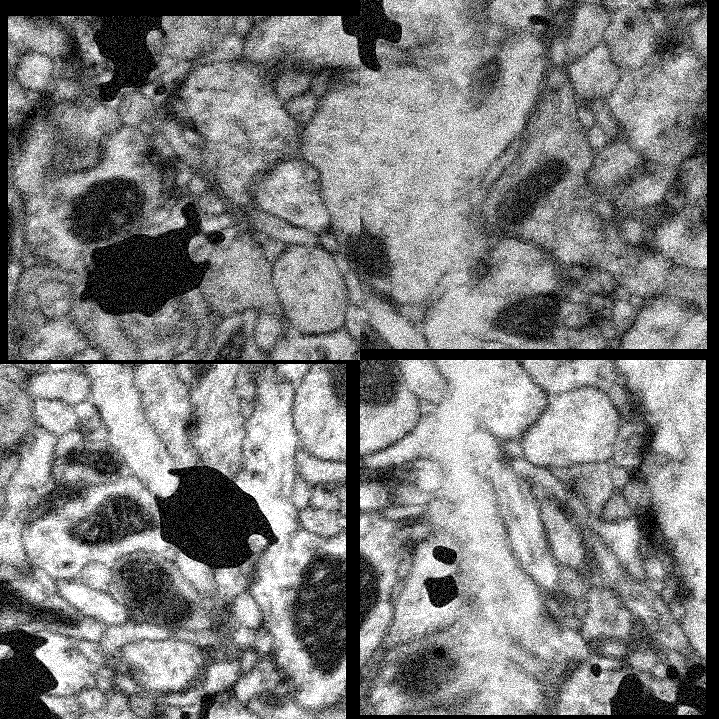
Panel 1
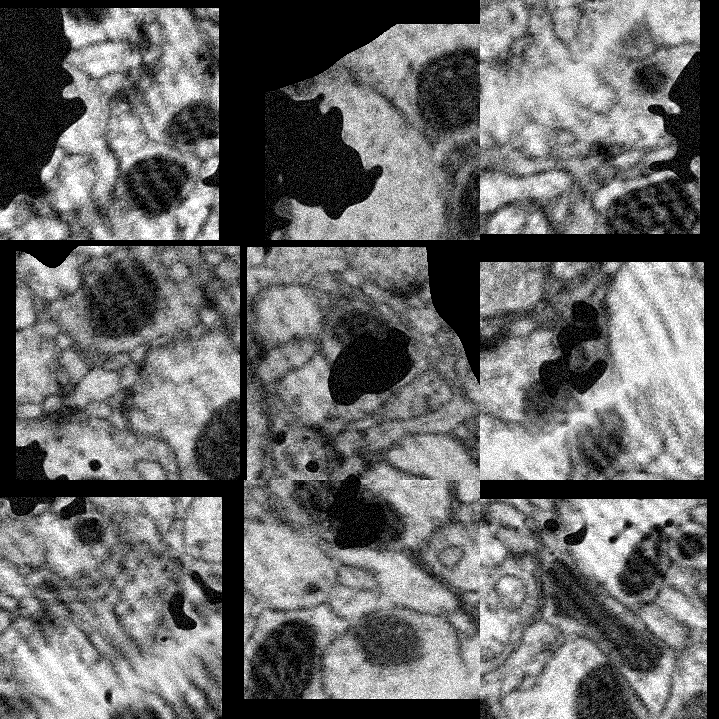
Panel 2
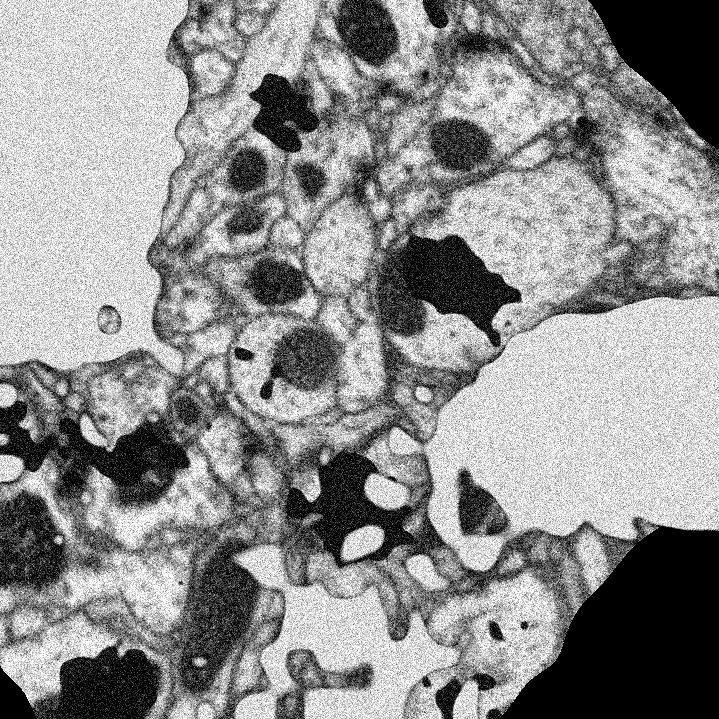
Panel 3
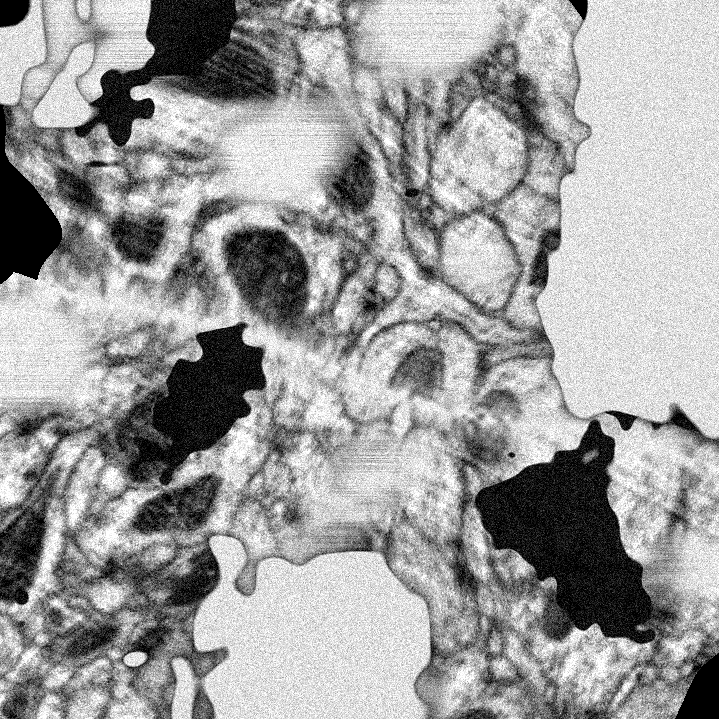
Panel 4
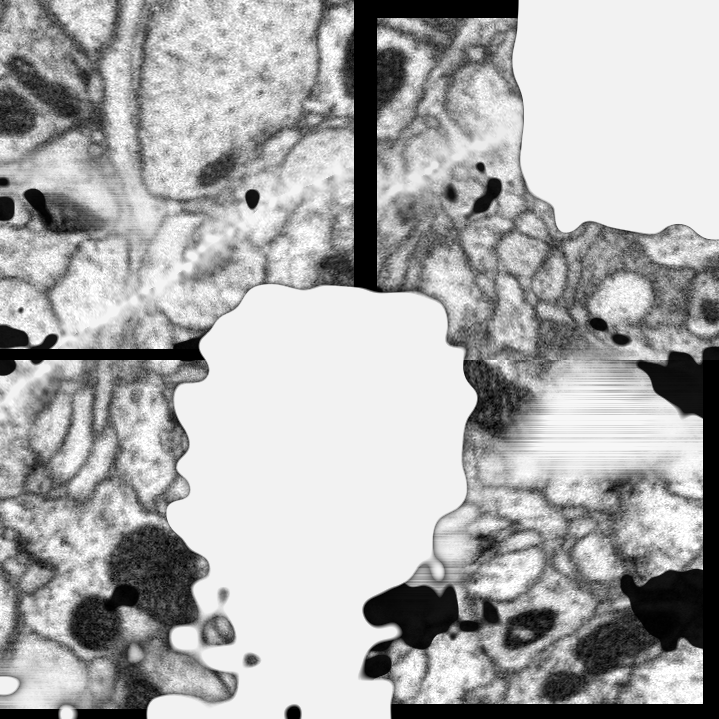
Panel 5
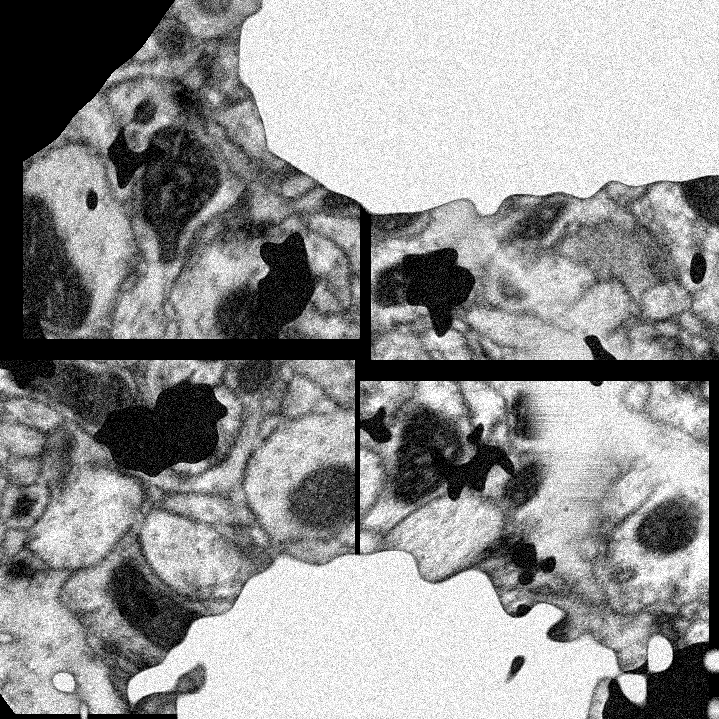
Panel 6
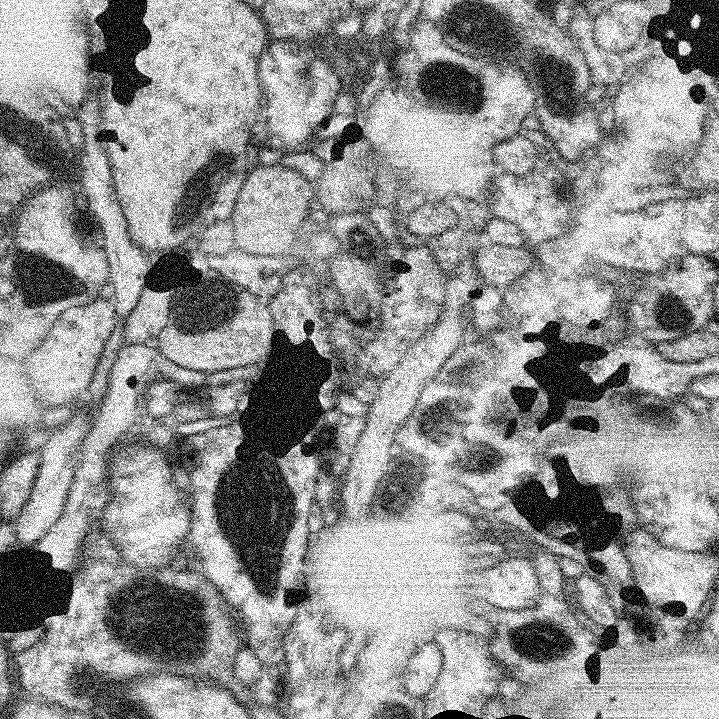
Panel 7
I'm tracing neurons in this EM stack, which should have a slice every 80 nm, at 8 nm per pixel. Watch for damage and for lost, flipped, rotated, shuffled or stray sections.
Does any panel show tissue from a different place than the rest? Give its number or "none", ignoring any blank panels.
none

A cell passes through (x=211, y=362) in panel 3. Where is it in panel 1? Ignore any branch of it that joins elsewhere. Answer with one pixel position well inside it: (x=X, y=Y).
(x=321, y=472)

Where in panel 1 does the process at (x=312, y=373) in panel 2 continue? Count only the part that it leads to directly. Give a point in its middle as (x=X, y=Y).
(x=597, y=73)

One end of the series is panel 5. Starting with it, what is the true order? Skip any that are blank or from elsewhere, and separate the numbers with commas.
5, 7, 1, 4, 3, 6, 2

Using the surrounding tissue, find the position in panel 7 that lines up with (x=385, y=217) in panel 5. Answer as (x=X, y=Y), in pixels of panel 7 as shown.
(x=341, y=244)

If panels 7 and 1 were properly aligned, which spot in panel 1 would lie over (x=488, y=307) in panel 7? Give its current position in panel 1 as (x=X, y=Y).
(x=91, y=416)

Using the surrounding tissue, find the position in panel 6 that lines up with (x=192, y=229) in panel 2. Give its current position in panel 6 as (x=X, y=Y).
(x=476, y=390)

